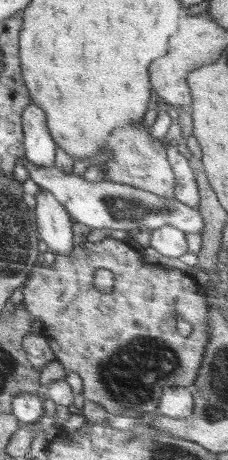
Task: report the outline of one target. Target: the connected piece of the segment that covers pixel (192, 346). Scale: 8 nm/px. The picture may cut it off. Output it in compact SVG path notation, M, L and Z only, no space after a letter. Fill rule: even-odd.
M108 237L100 242L76 245L68 255L56 253L54 263L43 263L38 267L24 284L22 292L22 303L28 306L32 316L42 322L40 334L48 340L55 359L62 364L66 375L71 371L78 373L83 381L85 399L104 408L107 416L145 417L159 406L163 390L174 386L190 388L199 376L206 347L211 341L211 304L191 273L157 264L146 265L142 263L138 251L130 249L120 240ZM96 269L112 271L112 293L98 293L94 289L92 279ZM178 317L192 325L190 335L184 337L178 333Z

